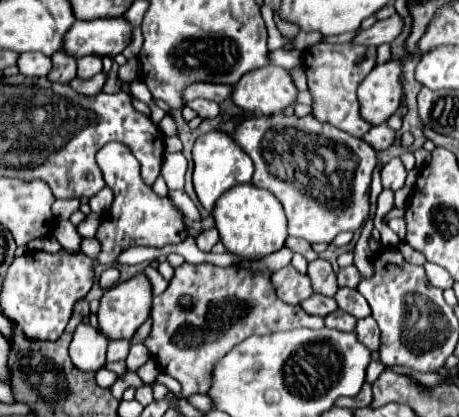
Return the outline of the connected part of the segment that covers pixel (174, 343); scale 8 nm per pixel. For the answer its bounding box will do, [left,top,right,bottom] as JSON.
[144,262,324,400]

